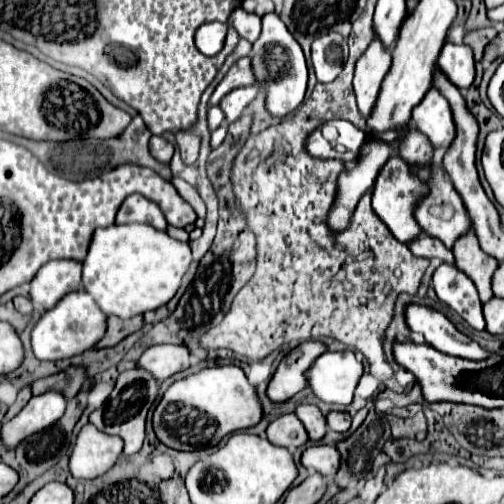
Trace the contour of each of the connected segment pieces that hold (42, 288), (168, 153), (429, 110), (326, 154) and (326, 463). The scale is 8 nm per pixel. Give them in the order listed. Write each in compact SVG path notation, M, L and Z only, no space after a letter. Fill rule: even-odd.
M53 260L31 282L31 300L51 310L65 294L81 288L81 262Z
M153 136L150 140L151 155L161 164L169 164L173 158L173 144L169 144L163 136Z
M431 88L421 104L413 108L411 122L417 130L421 130L421 134L429 138L429 142L433 142L437 150L447 150L455 138L455 124L449 102L435 88Z
M329 120L321 124L309 138L305 138L305 150L313 158L321 160L341 160L355 162L367 134L345 120Z
M315 444L305 448L301 462L309 472L321 472L325 478L329 478L337 472L339 458L341 454L333 444Z

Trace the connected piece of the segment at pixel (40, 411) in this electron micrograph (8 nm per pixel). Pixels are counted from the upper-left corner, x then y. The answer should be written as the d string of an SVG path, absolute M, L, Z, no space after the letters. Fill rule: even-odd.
M45 392L31 398L13 420L3 422L1 444L7 450L13 450L13 446L17 446L21 440L57 422L65 412L65 404L67 400L61 398L61 394L57 392Z

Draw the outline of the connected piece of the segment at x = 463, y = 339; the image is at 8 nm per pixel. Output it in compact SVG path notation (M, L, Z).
M409 304L405 308L405 324L443 354L469 360L483 360L489 356L489 352L485 352L475 340L461 334L441 312L429 306Z

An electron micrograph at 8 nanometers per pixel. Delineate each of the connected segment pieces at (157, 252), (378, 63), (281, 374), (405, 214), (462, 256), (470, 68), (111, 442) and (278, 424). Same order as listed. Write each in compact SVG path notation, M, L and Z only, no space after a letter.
M113 224L109 228L97 228L87 258L83 260L83 288L93 294L107 316L131 318L165 306L181 286L191 260L189 242L175 240L149 224Z
M373 36L373 42L367 46L365 54L357 60L355 66L355 78L353 78L353 88L357 94L357 106L363 118L369 118L373 104L379 96L381 82L385 74L391 68L391 52L377 42L377 36Z
M309 340L299 346L295 346L283 360L279 362L269 388L267 396L273 402L285 402L293 398L297 392L301 392L307 382L305 382L305 370L309 370L311 362L321 356L327 350L327 346L319 340Z
M393 156L385 162L385 166L381 168L377 180L375 180L375 186L373 186L373 210L375 214L385 222L385 226L393 232L393 236L407 244L411 242L413 238L417 238L421 234L421 228L413 216L413 210L415 210L415 204L417 200L427 192L427 186L425 182L421 182L421 178L413 176L411 170L409 170L409 164L399 158L399 156Z
M467 234L465 238L457 238L457 246L453 246L453 254L457 268L469 274L469 278L475 282L481 302L487 302L493 296L491 276L499 262L481 250L473 234Z
M447 42L439 54L437 64L457 88L469 88L475 80L473 50L465 44L449 44Z
M87 424L77 436L69 468L75 478L97 478L117 462L121 452L123 442L119 436L105 434L93 424Z
M291 412L291 414L283 414L277 420L273 420L267 426L267 438L271 444L295 450L299 446L303 446L309 438L307 432L301 424L301 420Z

